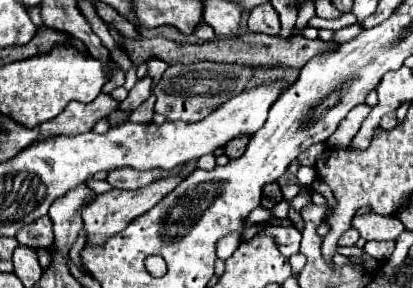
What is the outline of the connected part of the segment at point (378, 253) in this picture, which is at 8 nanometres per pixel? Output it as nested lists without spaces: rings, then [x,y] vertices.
[[[367,242],[363,250],[365,250],[369,256],[377,258],[379,262],[385,262],[385,260],[391,256],[393,248],[395,248],[395,242]]]

